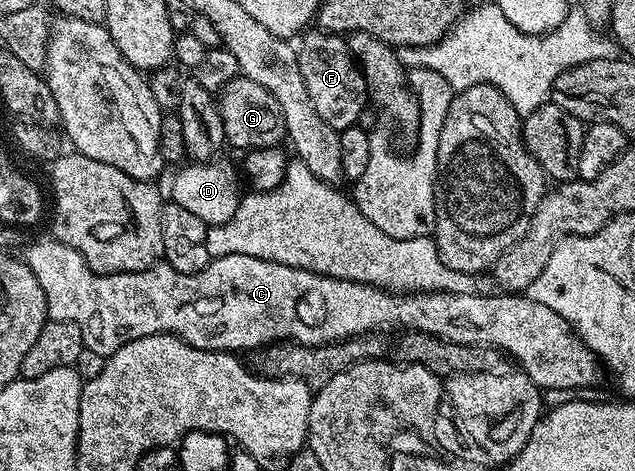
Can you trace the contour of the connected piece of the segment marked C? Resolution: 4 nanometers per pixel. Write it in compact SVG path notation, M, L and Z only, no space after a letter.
M46 238L37 240L28 249L27 255L25 254L25 262L29 265L33 277L37 277L41 289L45 289L48 316L54 321L65 321L66 323L77 325L81 329L84 348L90 354L92 351L93 354L100 355L100 357L112 355L114 351L121 349L121 345L129 345L129 341L137 341L141 337L149 337L150 335L176 335L184 343L193 345L197 349L240 353L239 351L251 351L254 347L263 349L268 345L274 345L280 341L301 343L304 347L321 347L324 343L337 343L344 339L354 339L356 335L375 333L383 329L379 327L403 327L399 329L427 331L439 339L448 339L454 343L468 343L471 347L485 347L488 349L500 347L501 350L508 351L520 363L516 364L521 368L523 374L531 378L543 391L548 391L549 389L565 389L566 391L578 392L580 390L579 387L593 386L599 379L599 371L601 372L600 360L585 345L585 341L579 336L579 332L572 327L571 323L565 321L565 317L553 313L553 309L549 309L549 305L541 305L537 301L527 298L526 294L523 293L496 293L489 297L458 295L457 293L445 293L444 291L432 291L430 293L392 293L380 287L369 287L366 283L354 283L348 279L330 279L327 275L318 275L305 269L281 265L277 261L265 261L261 257L245 257L241 253L233 253L220 259L212 259L211 262L205 265L205 269L201 269L195 275L177 273L177 269L170 267L166 261L154 263L152 267L144 271L121 273L120 275L99 275L83 260L83 255L80 251L73 249L69 245L65 245L57 238Z

